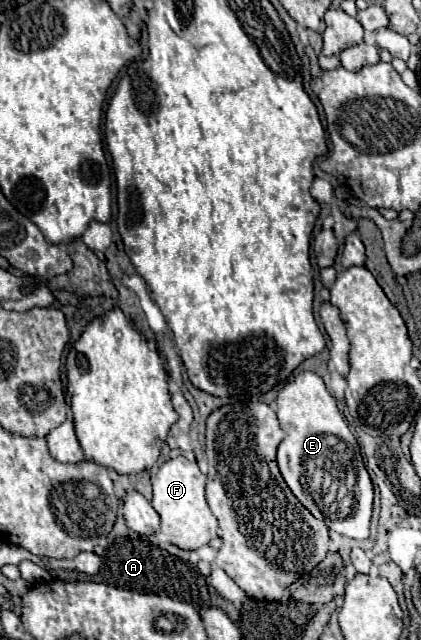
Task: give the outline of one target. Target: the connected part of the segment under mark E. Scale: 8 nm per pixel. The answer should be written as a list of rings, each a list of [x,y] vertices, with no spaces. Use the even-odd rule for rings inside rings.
[[[309,370],[297,372],[279,390],[279,394],[275,398],[275,408],[277,408],[277,418],[281,424],[281,430],[287,434],[277,448],[277,466],[279,466],[283,480],[295,494],[295,498],[315,518],[323,520],[329,526],[335,526],[337,534],[349,536],[355,540],[367,540],[369,538],[369,520],[371,520],[371,510],[373,510],[373,484],[371,484],[371,478],[361,460],[359,444],[357,444],[355,436],[351,434],[347,422],[343,420],[335,398],[327,392],[323,378],[319,378],[315,372],[309,372]],[[333,436],[339,440],[339,450],[337,450],[337,444],[333,442]],[[343,486],[347,490],[347,500],[337,500],[335,494]]]

